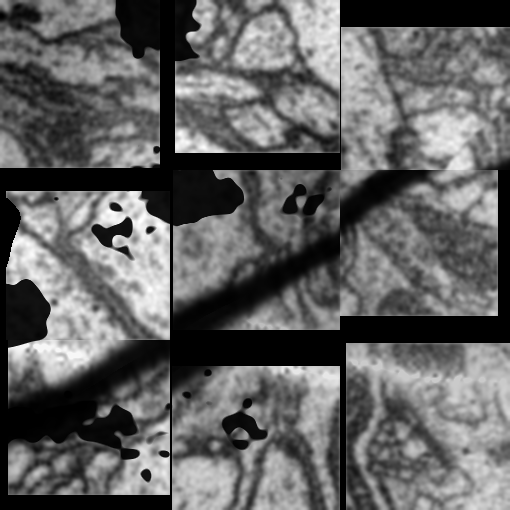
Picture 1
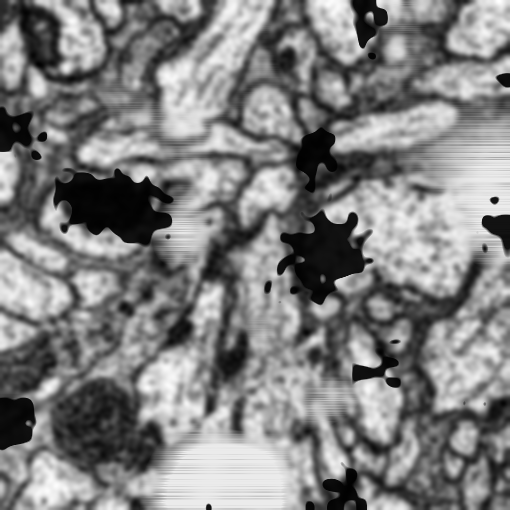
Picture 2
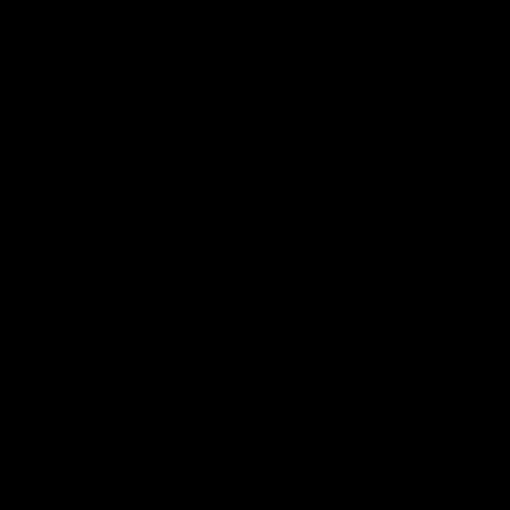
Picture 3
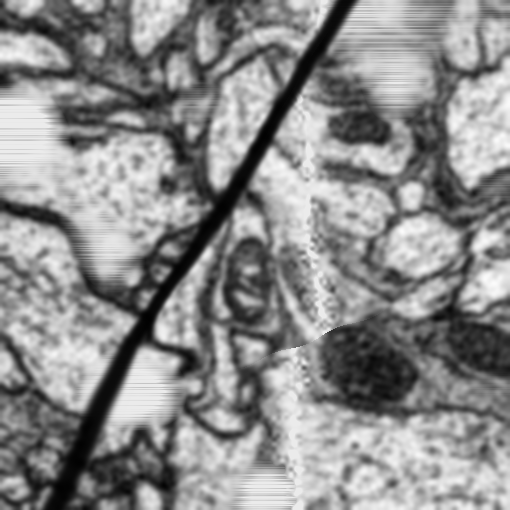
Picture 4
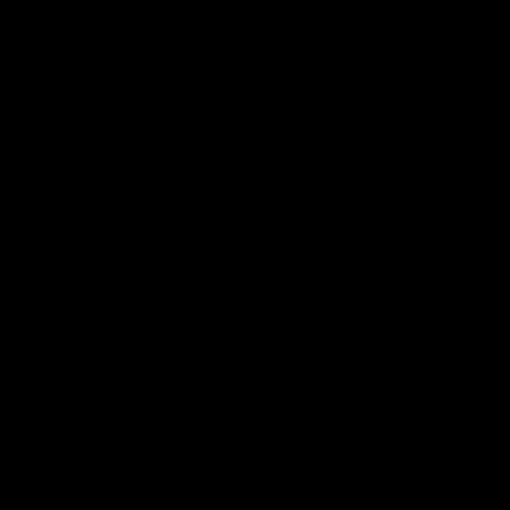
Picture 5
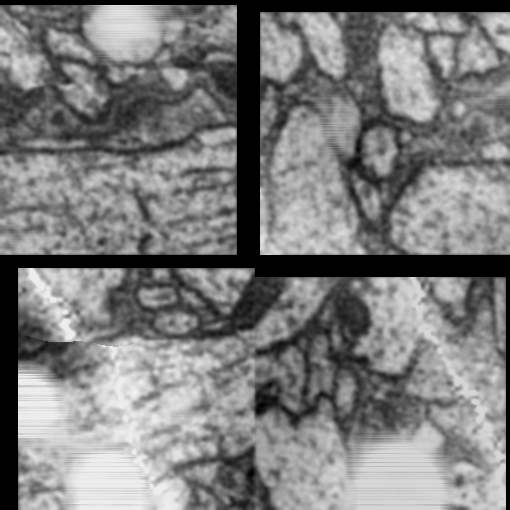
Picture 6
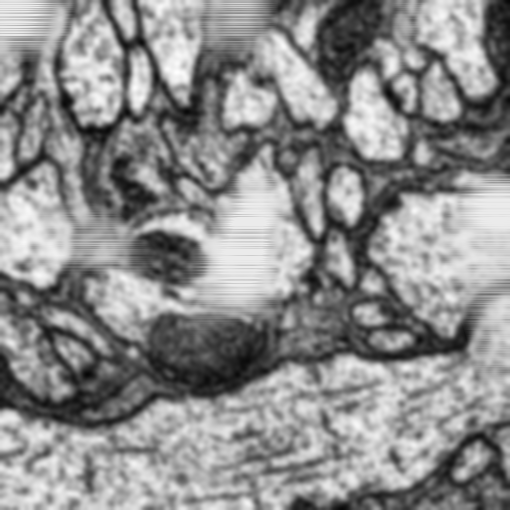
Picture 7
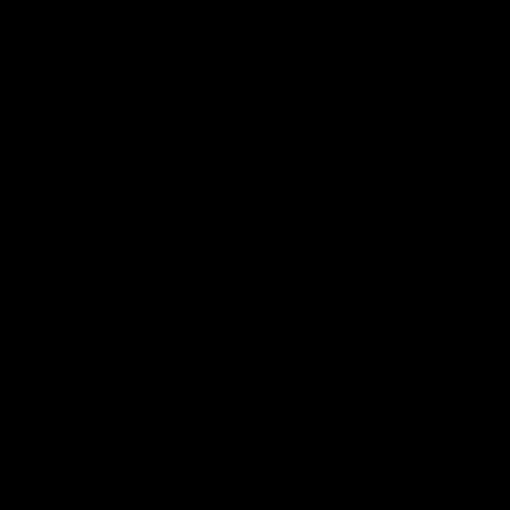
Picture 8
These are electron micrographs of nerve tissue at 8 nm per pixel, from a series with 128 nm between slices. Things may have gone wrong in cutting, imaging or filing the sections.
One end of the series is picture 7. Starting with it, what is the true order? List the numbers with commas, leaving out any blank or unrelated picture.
7, 6, 4, 2, 1

